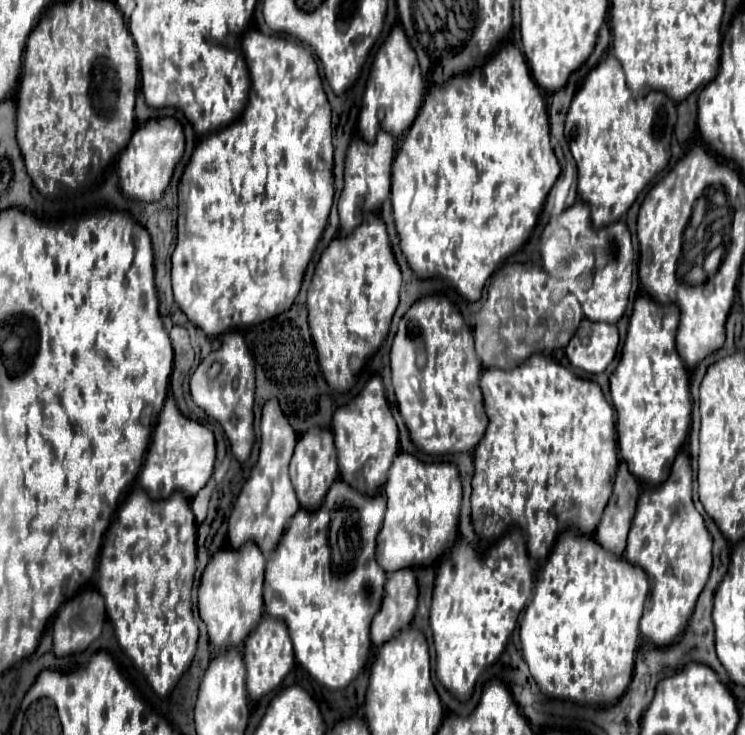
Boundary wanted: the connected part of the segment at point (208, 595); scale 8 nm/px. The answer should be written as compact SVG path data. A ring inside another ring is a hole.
M246 542L240 550L220 550L206 566L198 590L198 612L208 626L208 638L214 650L226 652L230 648L240 648L250 636L250 630L254 630L254 626L260 622L264 614L264 564L266 560L258 546Z

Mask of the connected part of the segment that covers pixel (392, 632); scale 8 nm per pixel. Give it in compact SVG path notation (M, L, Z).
M398 570L386 578L382 608L372 620L370 640L378 648L382 642L398 636L398 632L410 626L418 600L418 586L414 570Z

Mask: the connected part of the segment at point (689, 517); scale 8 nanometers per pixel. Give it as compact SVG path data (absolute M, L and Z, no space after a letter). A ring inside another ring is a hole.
M678 454L676 462L672 466L670 478L662 486L650 488L646 494L640 496L624 558L630 564L640 566L646 574L650 574L650 584L652 584L650 600L648 600L642 620L640 620L640 632L642 632L644 640L658 648L672 646L686 630L688 620L694 612L696 600L698 600L700 592L704 590L710 570L712 570L712 536L704 526L704 518L696 512L696 508L692 504L692 468L690 468L690 458L686 454Z

